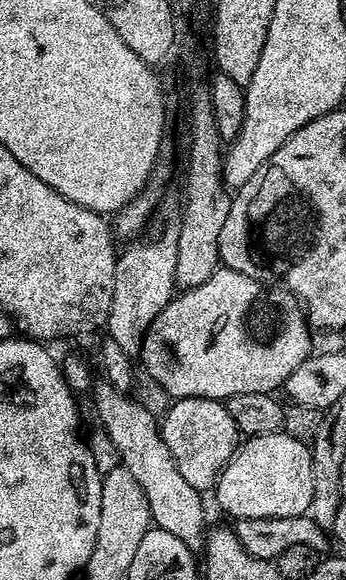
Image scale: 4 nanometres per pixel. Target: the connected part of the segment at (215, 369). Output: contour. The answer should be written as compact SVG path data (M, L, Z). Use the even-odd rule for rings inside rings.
M220 267L215 270L213 275L209 275L209 279L205 279L205 283L201 283L197 287L180 292L172 297L170 303L159 312L157 319L153 319L153 323L147 328L147 334L143 336L141 358L143 357L143 365L147 368L148 375L168 393L168 398L204 397L205 399L226 402L227 398L233 395L241 395L241 391L261 391L262 393L274 394L276 392L275 388L283 387L294 369L312 355L312 330L309 328L309 322L304 310L297 304L296 298L291 295L275 298L255 297L255 285L257 285L256 278L249 275L241 275L241 271Z

